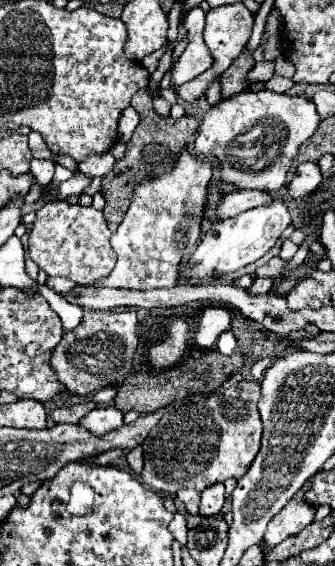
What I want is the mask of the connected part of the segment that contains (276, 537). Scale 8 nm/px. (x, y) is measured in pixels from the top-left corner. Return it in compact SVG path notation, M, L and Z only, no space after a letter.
M304 484L304 488L300 488L300 492L286 504L286 508L282 508L282 512L272 518L272 522L266 528L264 534L264 542L268 546L276 546L280 544L286 536L294 536L298 534L304 526L308 526L314 516L316 516L316 508L312 508L312 504L304 504L304 492L308 492L308 484Z

